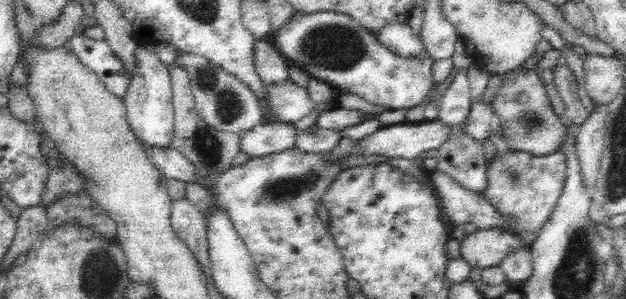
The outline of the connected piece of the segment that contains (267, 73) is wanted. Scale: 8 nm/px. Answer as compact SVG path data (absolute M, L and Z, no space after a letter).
M255 38L253 58L256 71L259 73L264 85L280 84L290 80L288 62L282 52L266 39Z

